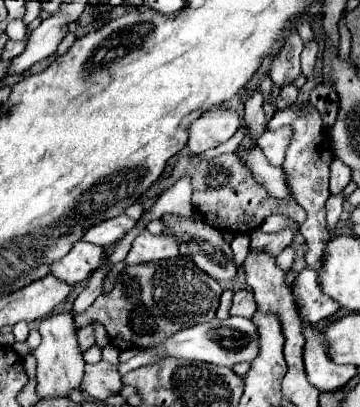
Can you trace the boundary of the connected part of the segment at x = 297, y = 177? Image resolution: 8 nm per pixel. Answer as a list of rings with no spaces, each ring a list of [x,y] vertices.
[[[307,103],[307,107],[309,107],[307,115],[303,119],[297,119],[291,125],[293,141],[287,147],[283,171],[287,175],[287,181],[289,181],[295,201],[307,211],[307,221],[299,229],[309,247],[309,251],[305,253],[307,267],[321,271],[321,257],[325,255],[325,243],[329,243],[329,239],[331,239],[331,231],[327,229],[327,223],[325,223],[325,201],[329,197],[329,163],[333,159],[333,153],[331,153],[329,141],[325,139],[319,113],[315,111],[315,107],[311,103]]]

